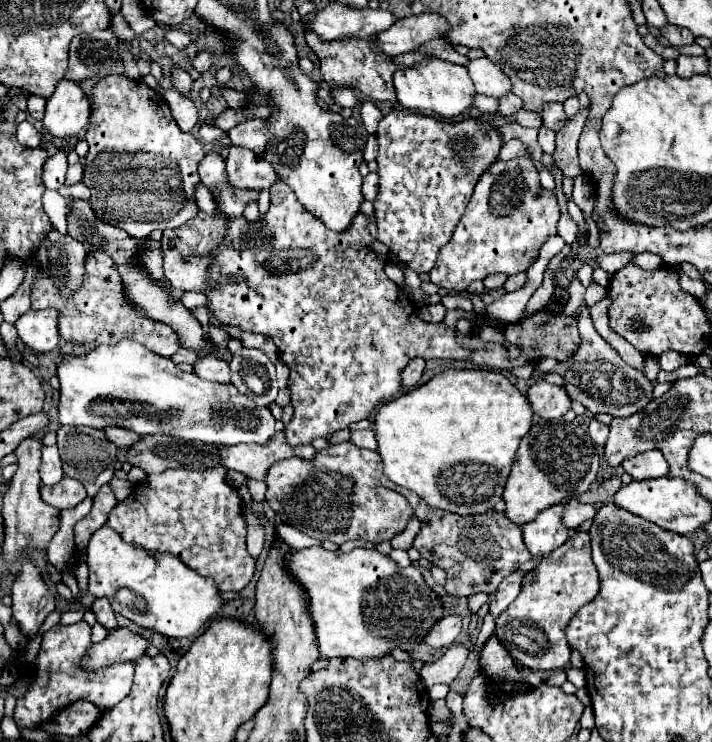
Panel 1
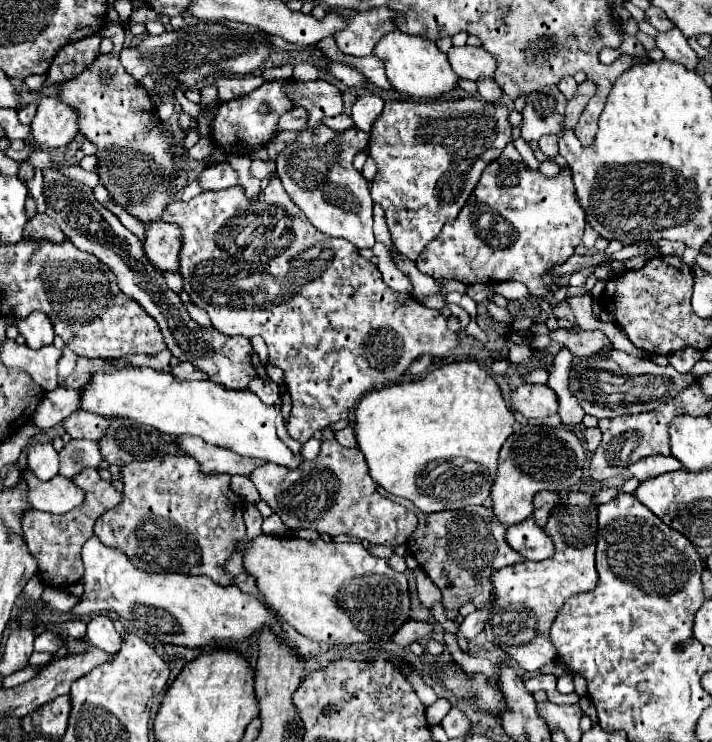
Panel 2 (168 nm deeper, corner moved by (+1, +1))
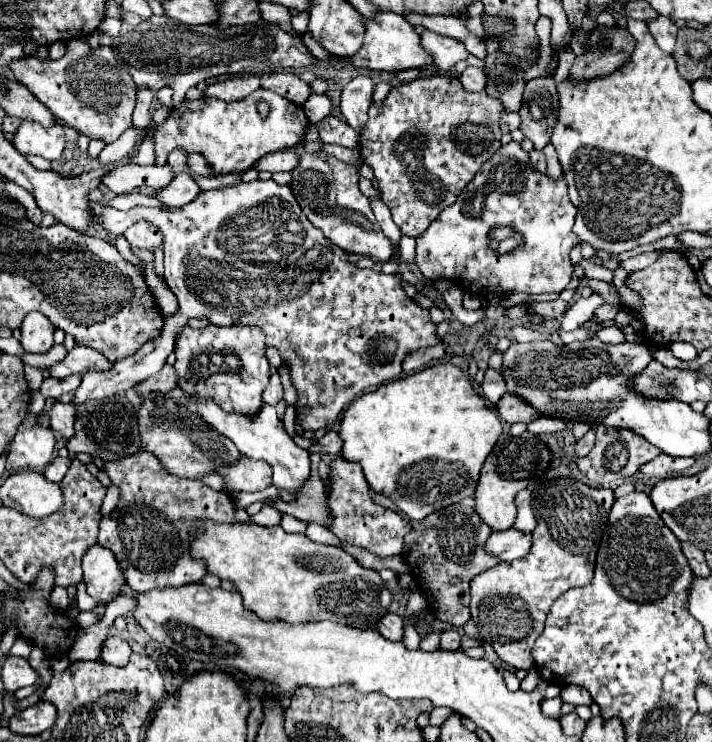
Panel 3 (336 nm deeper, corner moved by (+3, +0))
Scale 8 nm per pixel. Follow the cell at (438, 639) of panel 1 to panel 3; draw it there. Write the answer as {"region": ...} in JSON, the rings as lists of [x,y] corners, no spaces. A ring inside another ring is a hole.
{"region":[[[395,613],[385,615],[385,619],[381,619],[379,633],[389,641],[401,641],[403,639],[403,619]]]}

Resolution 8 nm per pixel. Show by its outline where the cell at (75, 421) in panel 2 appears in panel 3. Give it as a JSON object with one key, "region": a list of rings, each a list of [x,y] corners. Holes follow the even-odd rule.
{"region":[[[55,403],[51,409],[51,429],[61,433],[65,439],[71,439],[75,435],[75,407],[69,407],[65,403]]]}

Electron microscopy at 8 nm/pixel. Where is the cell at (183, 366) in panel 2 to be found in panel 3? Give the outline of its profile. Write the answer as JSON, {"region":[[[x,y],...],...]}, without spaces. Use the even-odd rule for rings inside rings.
{"region":[[[165,365],[157,375],[145,379],[145,383],[139,383],[137,393],[141,395],[141,391],[163,391],[163,395],[171,393],[173,389],[177,389],[177,373],[173,365]]]}

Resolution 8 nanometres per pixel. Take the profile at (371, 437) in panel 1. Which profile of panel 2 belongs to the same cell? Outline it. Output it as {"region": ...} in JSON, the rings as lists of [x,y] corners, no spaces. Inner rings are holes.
{"region":[[[347,426],[347,428],[339,430],[339,432],[335,432],[335,440],[337,440],[341,446],[345,446],[345,448],[355,448],[355,446],[357,446],[355,432],[353,432],[351,426]]]}

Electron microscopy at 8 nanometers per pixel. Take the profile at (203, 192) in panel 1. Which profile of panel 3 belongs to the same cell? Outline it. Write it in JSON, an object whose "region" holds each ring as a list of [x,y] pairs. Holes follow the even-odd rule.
{"region":[[[273,179],[251,183],[241,181],[239,185],[221,187],[217,191],[201,191],[189,205],[183,207],[133,207],[129,211],[117,211],[99,203],[89,203],[89,207],[93,207],[97,223],[113,235],[119,235],[133,225],[135,215],[141,215],[141,219],[161,229],[165,241],[165,283],[179,301],[179,313],[167,317],[161,335],[145,343],[137,355],[113,363],[113,369],[109,371],[87,373],[75,389],[75,397],[71,401],[75,407],[89,399],[101,401],[117,393],[125,393],[127,389],[153,377],[173,351],[177,331],[191,317],[207,319],[217,327],[259,327],[267,337],[267,347],[275,347],[283,359],[283,365],[289,367],[293,387],[299,395],[295,403],[295,423],[305,431],[333,427],[355,397],[377,389],[385,381],[399,379],[405,355],[421,347],[443,343],[429,311],[421,309],[405,295],[395,275],[359,269],[355,263],[349,263],[347,253],[341,247],[331,245],[331,241],[309,223],[291,189],[287,185],[277,185]]]}

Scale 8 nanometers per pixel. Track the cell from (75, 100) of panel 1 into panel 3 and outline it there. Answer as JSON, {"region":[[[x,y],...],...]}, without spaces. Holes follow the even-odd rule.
{"region":[[[25,119],[13,137],[13,145],[23,155],[41,155],[49,161],[59,159],[65,149],[65,127],[55,121],[51,127],[43,127]]]}

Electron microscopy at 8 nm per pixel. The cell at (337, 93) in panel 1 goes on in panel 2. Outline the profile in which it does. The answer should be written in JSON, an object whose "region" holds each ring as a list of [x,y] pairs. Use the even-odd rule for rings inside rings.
{"region":[[[289,78],[285,80],[283,86],[285,86],[285,94],[291,98],[295,106],[303,106],[309,110],[307,129],[312,129],[325,116],[341,114],[343,108],[341,92],[325,80],[297,82]]]}

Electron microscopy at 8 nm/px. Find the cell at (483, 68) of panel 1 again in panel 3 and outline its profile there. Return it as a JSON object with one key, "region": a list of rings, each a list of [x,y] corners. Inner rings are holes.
{"region":[[[423,31],[421,43],[423,43],[425,51],[429,51],[435,57],[435,65],[437,65],[439,71],[449,71],[459,61],[465,61],[469,57],[469,51],[465,49],[465,45],[459,39],[453,39],[453,37]]]}

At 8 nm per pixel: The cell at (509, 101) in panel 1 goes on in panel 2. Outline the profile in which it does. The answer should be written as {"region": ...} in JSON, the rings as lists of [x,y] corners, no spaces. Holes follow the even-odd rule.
{"region":[[[479,78],[477,92],[487,102],[497,102],[503,96],[503,90],[499,88],[499,84],[493,78]]]}

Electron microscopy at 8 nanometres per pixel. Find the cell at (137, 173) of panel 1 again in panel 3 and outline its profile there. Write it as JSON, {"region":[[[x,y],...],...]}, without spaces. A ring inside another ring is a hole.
{"region":[[[75,39],[67,45],[67,53],[57,61],[39,61],[35,55],[29,55],[29,59],[19,59],[9,67],[19,83],[49,107],[65,127],[75,129],[79,135],[113,143],[131,125],[137,85],[129,77],[129,71],[119,65],[111,47],[99,47],[87,53],[83,39]]]}

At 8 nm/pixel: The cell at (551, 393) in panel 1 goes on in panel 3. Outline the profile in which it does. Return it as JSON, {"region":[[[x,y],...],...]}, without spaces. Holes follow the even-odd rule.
{"region":[[[505,393],[501,397],[501,401],[497,403],[497,413],[507,423],[519,423],[519,421],[531,423],[541,417],[541,411],[537,411],[535,407],[525,403],[519,395],[509,395],[509,393]]]}

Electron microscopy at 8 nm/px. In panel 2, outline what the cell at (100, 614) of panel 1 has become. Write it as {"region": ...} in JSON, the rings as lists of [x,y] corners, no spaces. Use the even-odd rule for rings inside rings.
{"region":[[[93,616],[87,624],[87,640],[95,648],[115,656],[121,650],[121,636],[117,634],[113,622],[107,616]]]}

